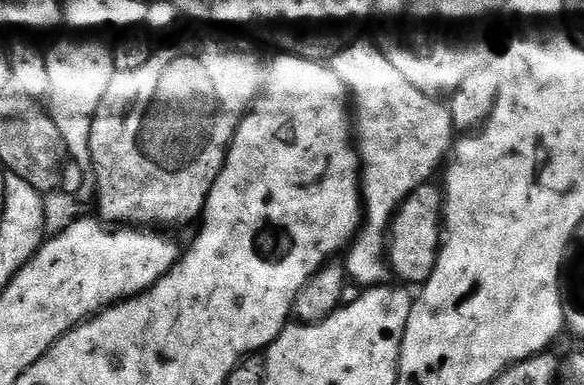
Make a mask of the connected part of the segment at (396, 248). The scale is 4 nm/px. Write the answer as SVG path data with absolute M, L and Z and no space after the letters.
M435 181L423 182L396 210L392 225L388 227L388 264L401 283L419 288L430 280L438 264L444 233L444 191Z

